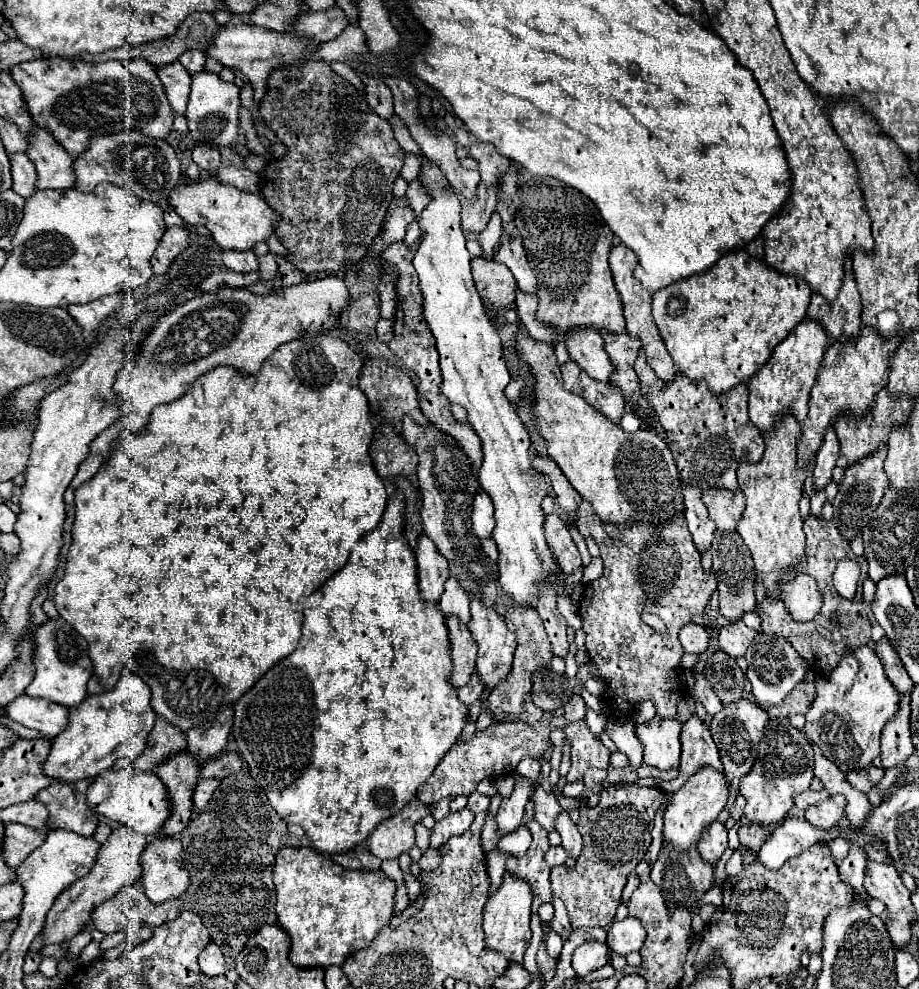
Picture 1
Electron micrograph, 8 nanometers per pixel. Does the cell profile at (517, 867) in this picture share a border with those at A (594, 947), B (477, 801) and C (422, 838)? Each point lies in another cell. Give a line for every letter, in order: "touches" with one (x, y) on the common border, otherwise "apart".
A: apart
B: apart
C: apart

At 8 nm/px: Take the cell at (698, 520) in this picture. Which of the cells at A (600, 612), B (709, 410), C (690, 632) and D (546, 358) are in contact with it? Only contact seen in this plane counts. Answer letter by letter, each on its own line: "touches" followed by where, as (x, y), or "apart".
A: touches (691, 533)
B: touches (691, 484)
C: apart
D: touches (682, 497)

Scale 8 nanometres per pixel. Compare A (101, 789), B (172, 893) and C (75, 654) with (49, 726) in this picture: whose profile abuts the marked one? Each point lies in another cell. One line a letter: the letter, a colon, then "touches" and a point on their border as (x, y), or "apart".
A: apart
B: apart
C: touches (47, 699)

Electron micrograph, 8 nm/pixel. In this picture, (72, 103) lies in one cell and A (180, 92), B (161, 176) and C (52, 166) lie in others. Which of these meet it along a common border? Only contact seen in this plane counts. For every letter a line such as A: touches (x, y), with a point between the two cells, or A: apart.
A: touches (163, 89)
B: touches (89, 141)
C: touches (55, 140)

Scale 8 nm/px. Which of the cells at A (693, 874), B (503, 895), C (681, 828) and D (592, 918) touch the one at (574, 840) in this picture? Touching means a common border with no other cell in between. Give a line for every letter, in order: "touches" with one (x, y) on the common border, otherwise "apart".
A: apart
B: apart
C: apart
D: touches (582, 840)

